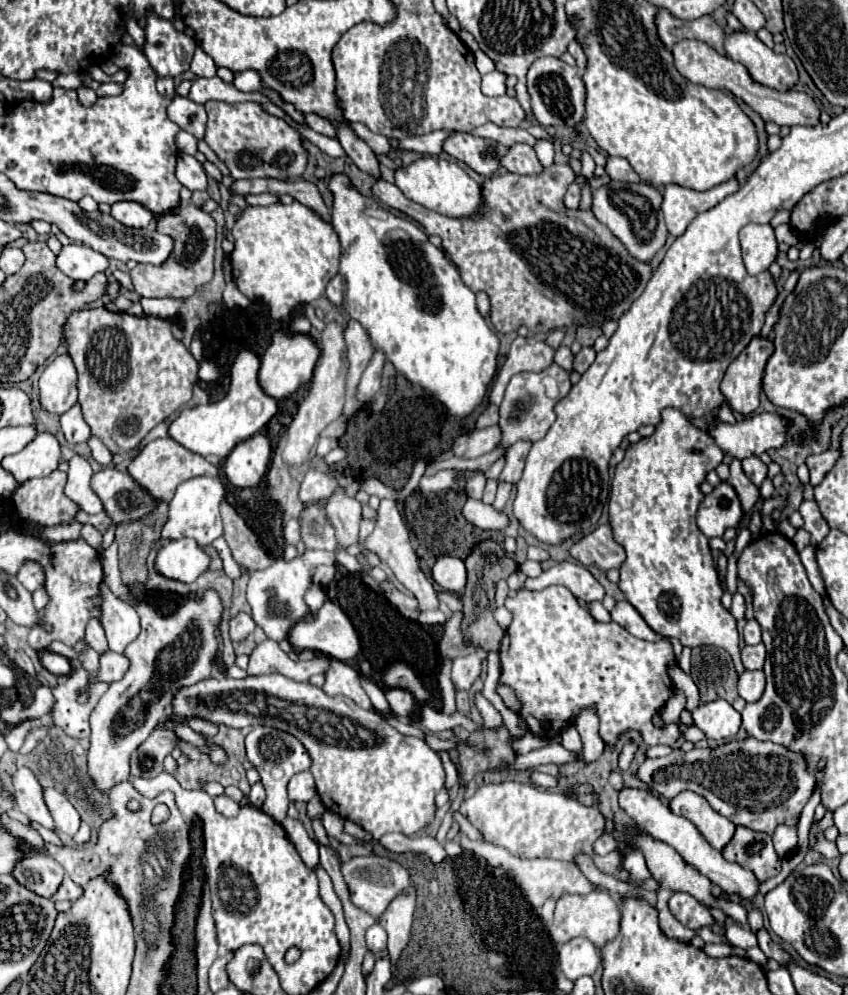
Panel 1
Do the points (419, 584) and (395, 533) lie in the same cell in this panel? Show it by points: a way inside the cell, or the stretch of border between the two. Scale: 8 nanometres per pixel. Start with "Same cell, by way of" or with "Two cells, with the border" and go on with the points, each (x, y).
Same cell, by way of (402, 560)

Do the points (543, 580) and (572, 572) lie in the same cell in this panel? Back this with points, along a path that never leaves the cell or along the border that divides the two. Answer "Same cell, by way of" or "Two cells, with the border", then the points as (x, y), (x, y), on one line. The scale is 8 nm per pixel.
Same cell, by way of (558, 575)

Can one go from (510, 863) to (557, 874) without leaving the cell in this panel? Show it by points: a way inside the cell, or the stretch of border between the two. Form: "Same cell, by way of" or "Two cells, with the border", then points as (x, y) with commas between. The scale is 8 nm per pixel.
Same cell, by way of (534, 882)

